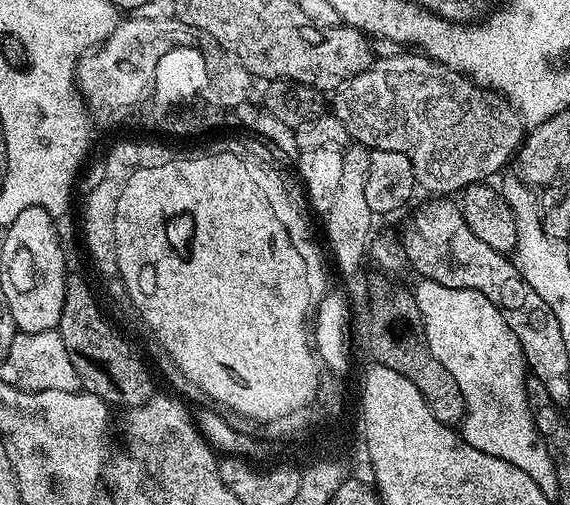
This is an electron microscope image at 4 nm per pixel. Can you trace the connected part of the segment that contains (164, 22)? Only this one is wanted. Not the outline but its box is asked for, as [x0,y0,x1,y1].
[77,16,197,124]

